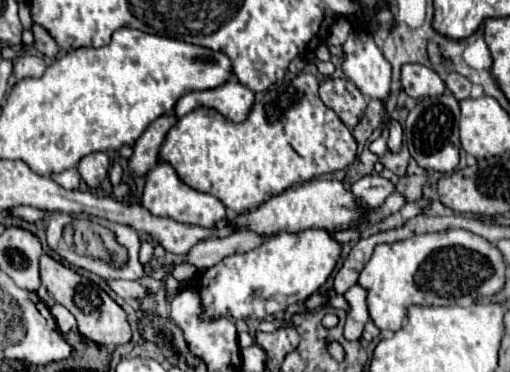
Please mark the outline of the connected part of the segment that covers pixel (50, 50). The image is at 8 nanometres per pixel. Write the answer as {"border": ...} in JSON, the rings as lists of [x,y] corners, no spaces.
{"border":[[[34,25],[32,33],[34,33],[34,47],[36,47],[36,51],[42,53],[42,55],[46,55],[46,57],[50,57],[50,59],[54,59],[58,55],[58,45],[48,35],[48,31],[42,29],[42,27],[38,27],[38,25]]]}

